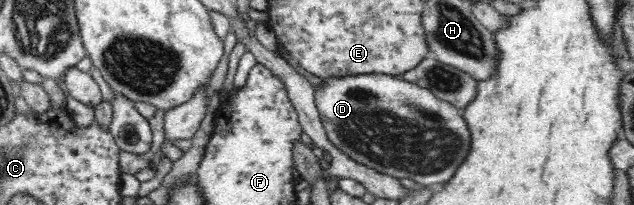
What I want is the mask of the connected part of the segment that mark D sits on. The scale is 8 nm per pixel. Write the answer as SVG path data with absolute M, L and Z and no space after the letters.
M383 74L346 76L346 79L328 78L324 79L324 84L315 88L314 97L316 97L316 106L318 107L322 124L326 131L328 131L328 135L330 135L332 143L334 143L334 145L338 145L338 148L342 149L344 153L352 157L352 159L356 162L365 164L378 172L393 176L393 178L408 178L414 181L418 186L425 185L428 187L433 186L438 188L448 180L452 179L454 171L467 155L470 146L470 133L467 129L465 120L461 115L461 110L449 102L440 100L427 88L420 88L417 84L406 82L404 78L386 76Z

